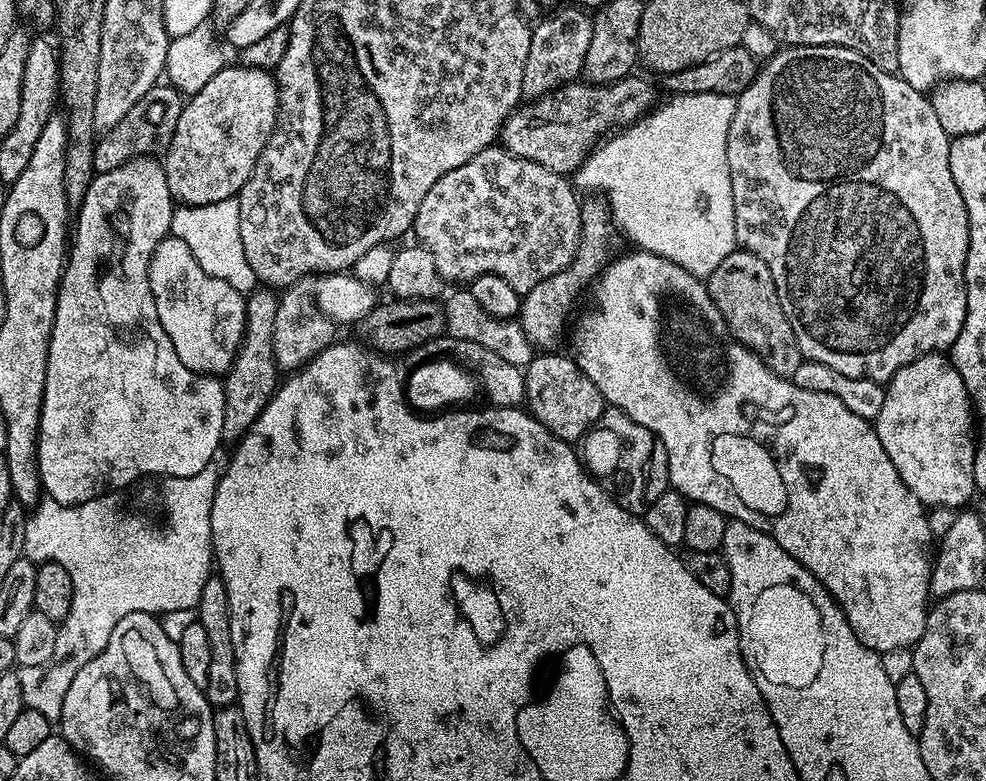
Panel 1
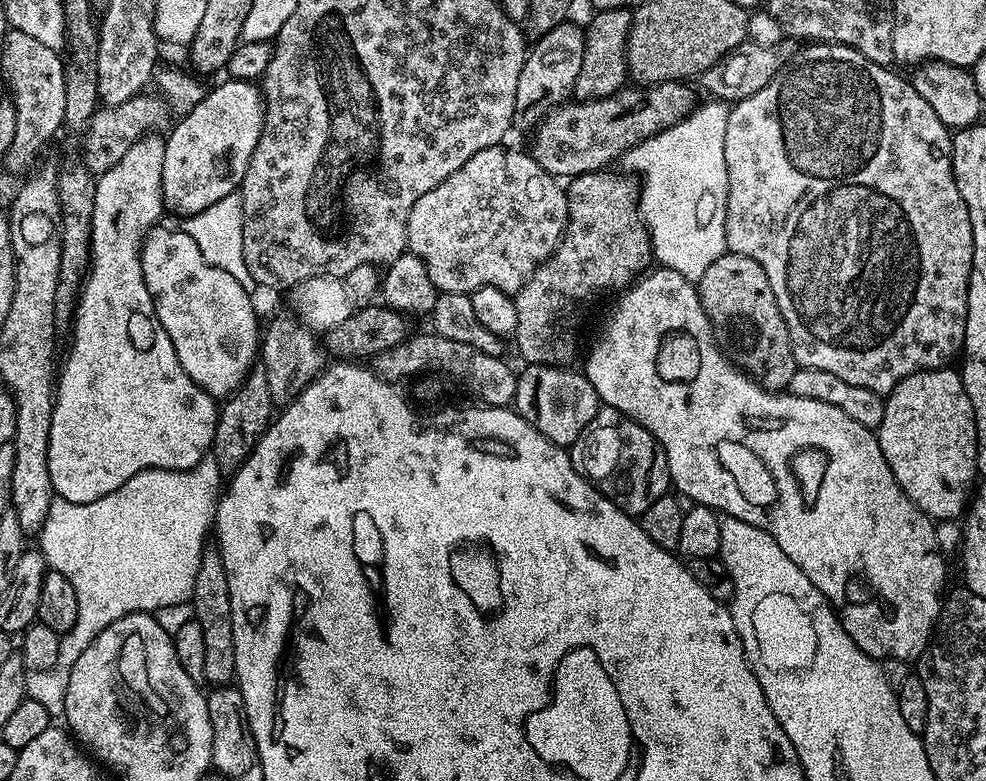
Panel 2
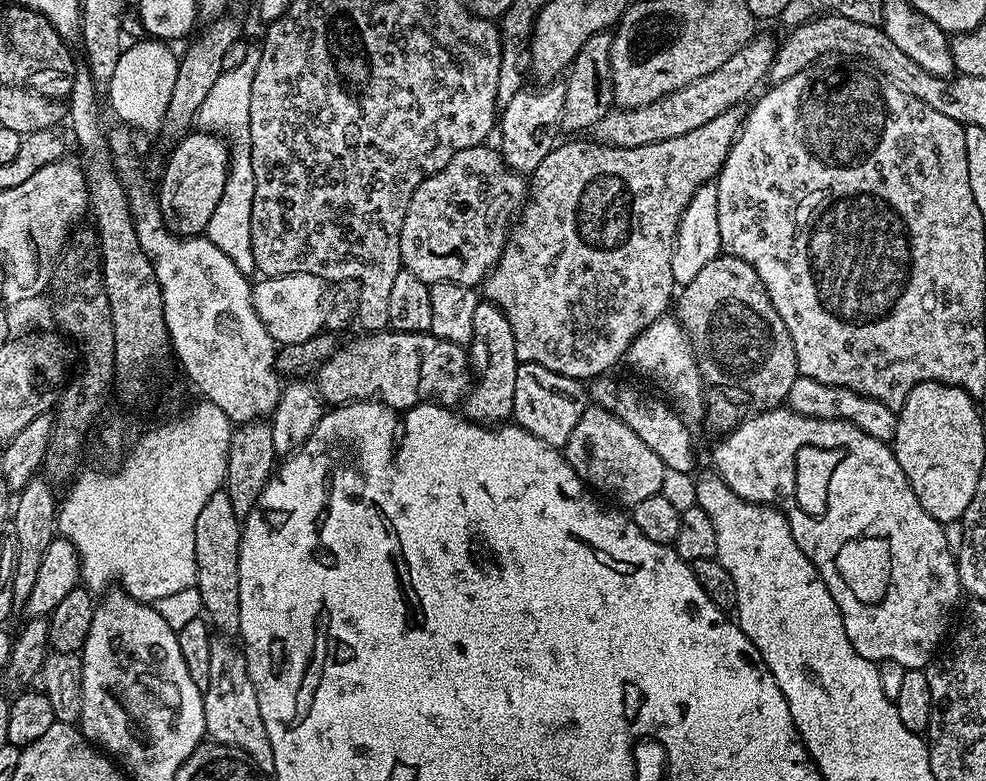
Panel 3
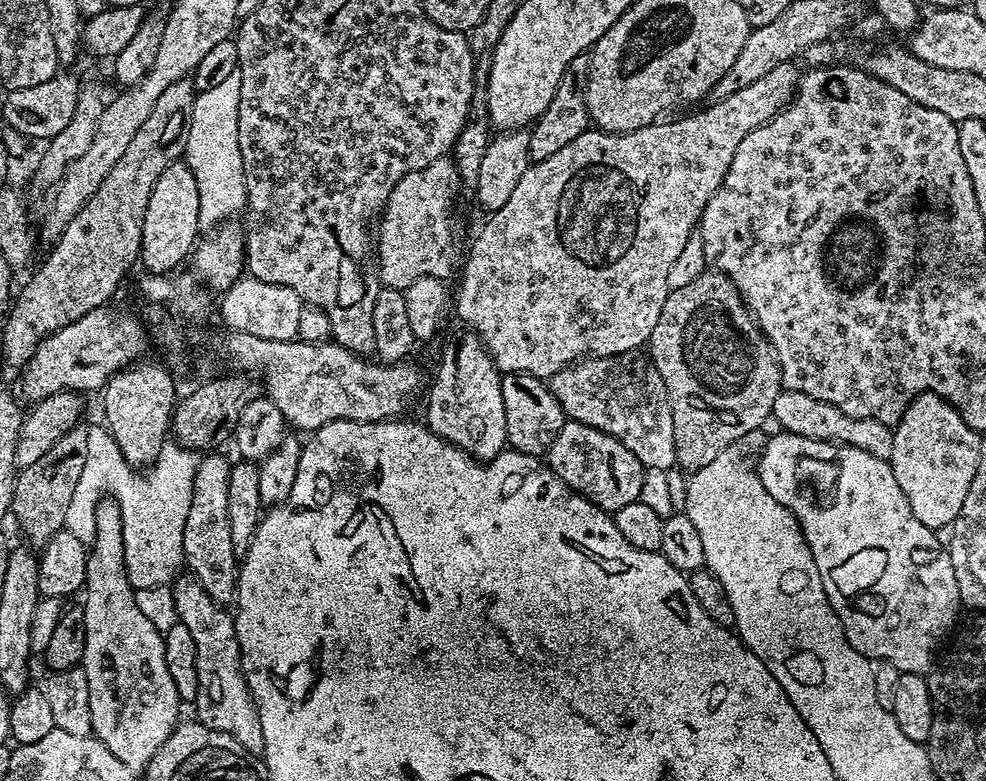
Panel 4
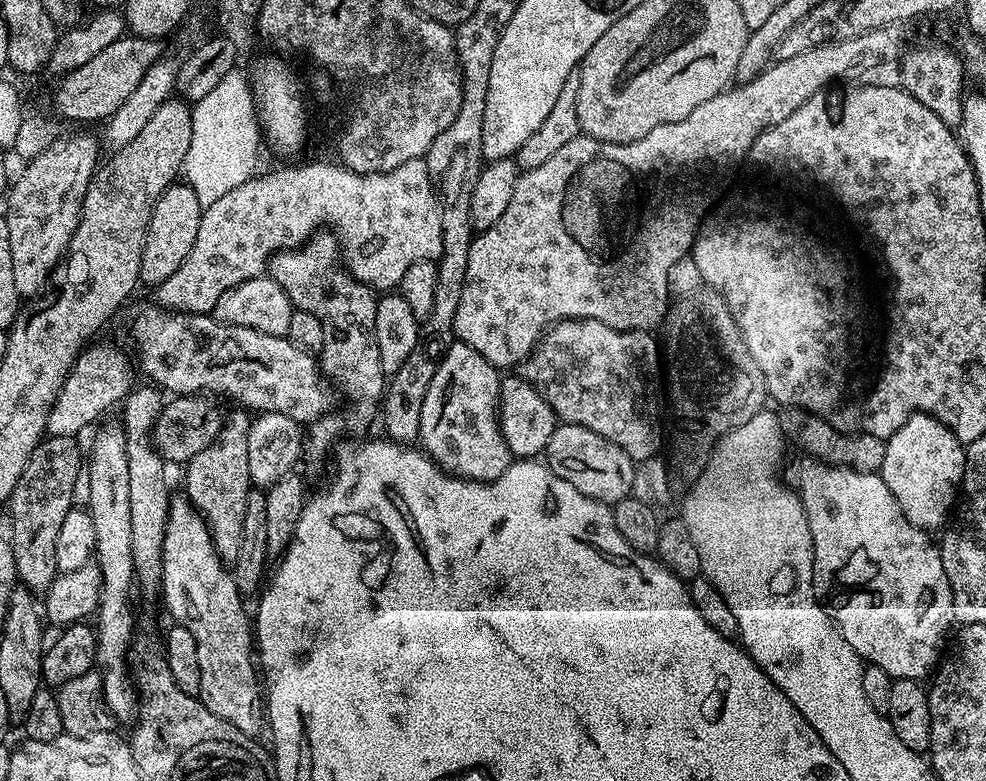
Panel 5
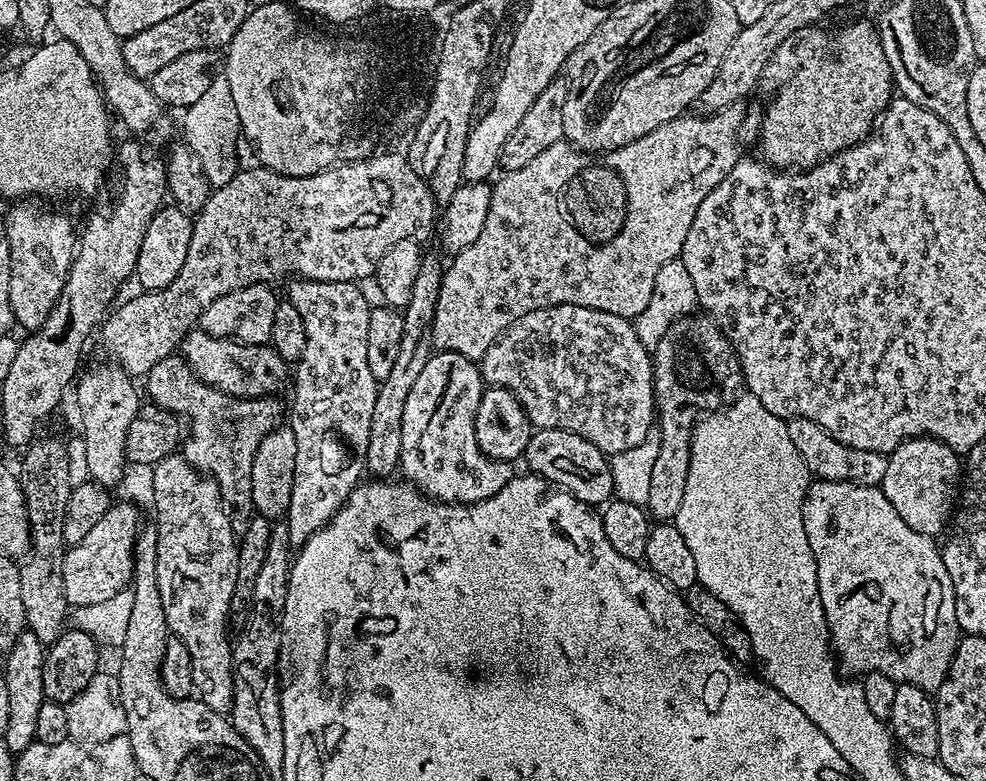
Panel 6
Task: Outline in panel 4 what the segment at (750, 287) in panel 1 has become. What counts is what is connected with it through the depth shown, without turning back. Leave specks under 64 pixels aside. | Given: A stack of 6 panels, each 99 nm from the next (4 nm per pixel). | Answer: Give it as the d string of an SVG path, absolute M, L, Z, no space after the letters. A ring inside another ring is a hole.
M705 270L701 276L694 278L694 282L686 282L686 286L671 289L666 298L666 306L662 306L662 314L658 314L658 322L654 325L654 330L648 339L646 352L653 366L658 370L658 374L662 374L662 382L666 382L666 394L670 398L670 410L674 414L676 462L681 469L685 468L685 473L691 474L702 470L702 466L710 466L710 462L714 462L714 458L718 458L718 454L722 454L726 449L740 442L743 436L758 431L764 423L769 423L774 410L774 398L778 398L778 394L782 391L780 364L776 361L771 346L768 345L764 331L757 326L755 318L748 310L748 305L744 303L740 296L740 291L726 274L715 270Z

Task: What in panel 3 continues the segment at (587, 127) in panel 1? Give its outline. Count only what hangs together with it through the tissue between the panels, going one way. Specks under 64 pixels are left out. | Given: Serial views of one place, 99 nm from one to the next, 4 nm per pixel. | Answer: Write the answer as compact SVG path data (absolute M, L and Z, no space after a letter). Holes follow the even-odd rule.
M753 35L734 58L726 58L718 70L682 86L682 90L674 90L645 108L627 108L625 110L609 110L598 121L594 129L595 139L601 145L610 148L637 148L654 142L666 142L666 138L678 138L681 134L690 134L690 130L698 130L698 126L706 126L710 118L718 118L728 108L735 108L756 88L759 80L768 75L768 68L776 53L778 44L768 36Z

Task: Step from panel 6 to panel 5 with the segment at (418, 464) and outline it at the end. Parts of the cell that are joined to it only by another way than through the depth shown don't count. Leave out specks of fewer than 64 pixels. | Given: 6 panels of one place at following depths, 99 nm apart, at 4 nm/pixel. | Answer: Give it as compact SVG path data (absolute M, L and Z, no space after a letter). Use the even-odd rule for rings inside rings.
M459 342L452 343L447 354L440 359L438 370L434 378L430 378L430 386L426 390L426 396L422 398L418 444L442 472L465 480L480 480L485 484L497 480L514 463L512 452L500 433L498 397L501 379L498 369L486 362L486 358L478 354L478 350Z

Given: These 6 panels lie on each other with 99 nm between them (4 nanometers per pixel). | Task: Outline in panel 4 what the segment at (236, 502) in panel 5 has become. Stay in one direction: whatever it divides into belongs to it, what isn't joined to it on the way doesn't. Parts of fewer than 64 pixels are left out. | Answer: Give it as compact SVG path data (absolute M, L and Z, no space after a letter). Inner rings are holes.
M205 455L199 461L194 480L194 494L190 502L190 514L186 518L184 527L184 558L188 566L192 566L191 572L195 579L200 581L202 587L216 599L217 604L228 606L238 596L238 553L234 546L234 538L230 530L230 514L228 513L228 499L230 498L230 478L232 464L224 456Z

